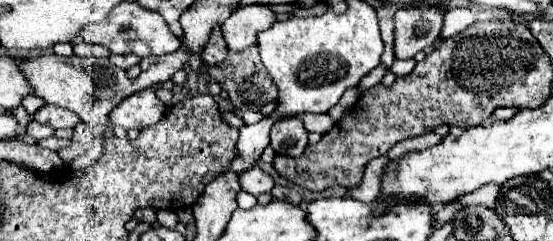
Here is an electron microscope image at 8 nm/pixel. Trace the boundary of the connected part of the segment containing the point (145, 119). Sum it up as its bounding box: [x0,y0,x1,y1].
[113,89,165,129]

